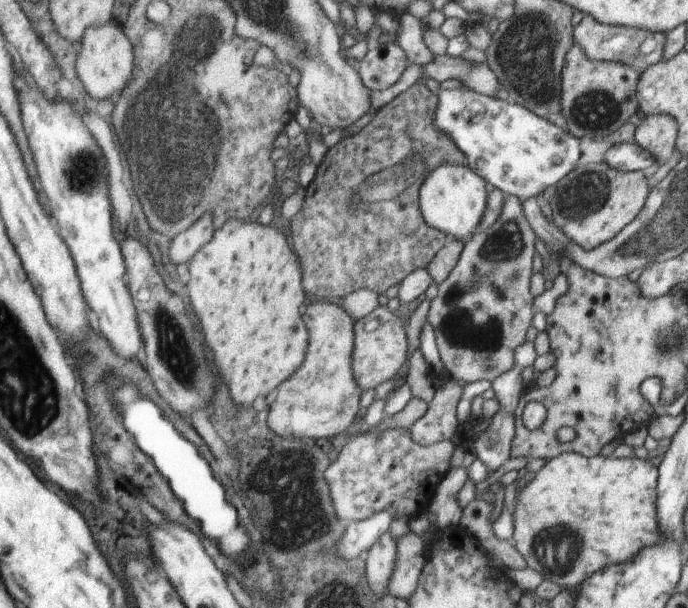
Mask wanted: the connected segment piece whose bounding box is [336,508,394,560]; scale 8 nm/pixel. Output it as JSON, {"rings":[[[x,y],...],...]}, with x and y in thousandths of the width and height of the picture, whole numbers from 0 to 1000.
{"rings":[[[561,836],[541,845],[538,852],[507,859],[503,875],[488,891],[488,911],[503,921],[531,913],[538,898],[563,875],[571,855],[573,839]]]}

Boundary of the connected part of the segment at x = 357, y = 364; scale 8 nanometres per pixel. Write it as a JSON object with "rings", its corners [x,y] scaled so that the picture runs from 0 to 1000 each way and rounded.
{"rings":[[[552,503],[535,520],[520,525],[519,563],[513,576],[513,617],[519,622],[520,635],[528,641],[549,638],[558,628],[570,625],[593,592],[590,582],[593,582],[590,543],[571,510]]]}

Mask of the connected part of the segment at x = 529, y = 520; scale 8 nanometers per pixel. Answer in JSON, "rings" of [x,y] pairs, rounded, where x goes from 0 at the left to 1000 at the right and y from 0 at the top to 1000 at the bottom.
{"rings":[[[818,743],[797,757],[751,813],[743,890],[767,933],[785,941],[791,952],[808,957],[817,972],[831,972],[837,962],[849,962],[869,938],[904,928],[927,914],[930,905],[962,891],[955,842],[956,791],[956,773],[942,753],[904,755],[876,748],[852,753],[839,743]]]}

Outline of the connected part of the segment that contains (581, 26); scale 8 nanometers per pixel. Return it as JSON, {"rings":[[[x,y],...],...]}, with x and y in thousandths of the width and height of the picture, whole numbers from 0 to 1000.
{"rings":[[[850,21],[844,36],[834,44],[833,49],[834,71],[840,76],[846,76],[846,82],[852,86],[852,90],[862,99],[882,99],[884,92],[901,92],[898,99],[904,99],[904,105],[913,107],[910,102],[910,86],[916,92],[922,92],[922,86],[927,86],[927,79],[945,66],[945,76],[948,82],[936,92],[936,102],[930,99],[930,118],[936,118],[945,107],[959,102],[965,97],[965,76],[968,74],[968,54],[961,53],[942,53],[942,49],[926,48],[922,44],[904,46],[904,41],[882,41],[881,38],[869,36],[862,25]]]}

